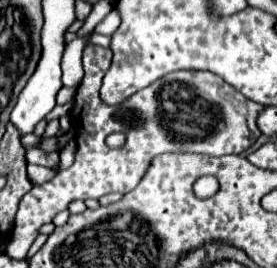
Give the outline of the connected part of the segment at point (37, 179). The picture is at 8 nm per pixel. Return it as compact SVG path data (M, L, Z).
M27 164L27 174L29 179L34 185L41 185L42 183L52 179L57 173L53 169L37 166L33 164Z

